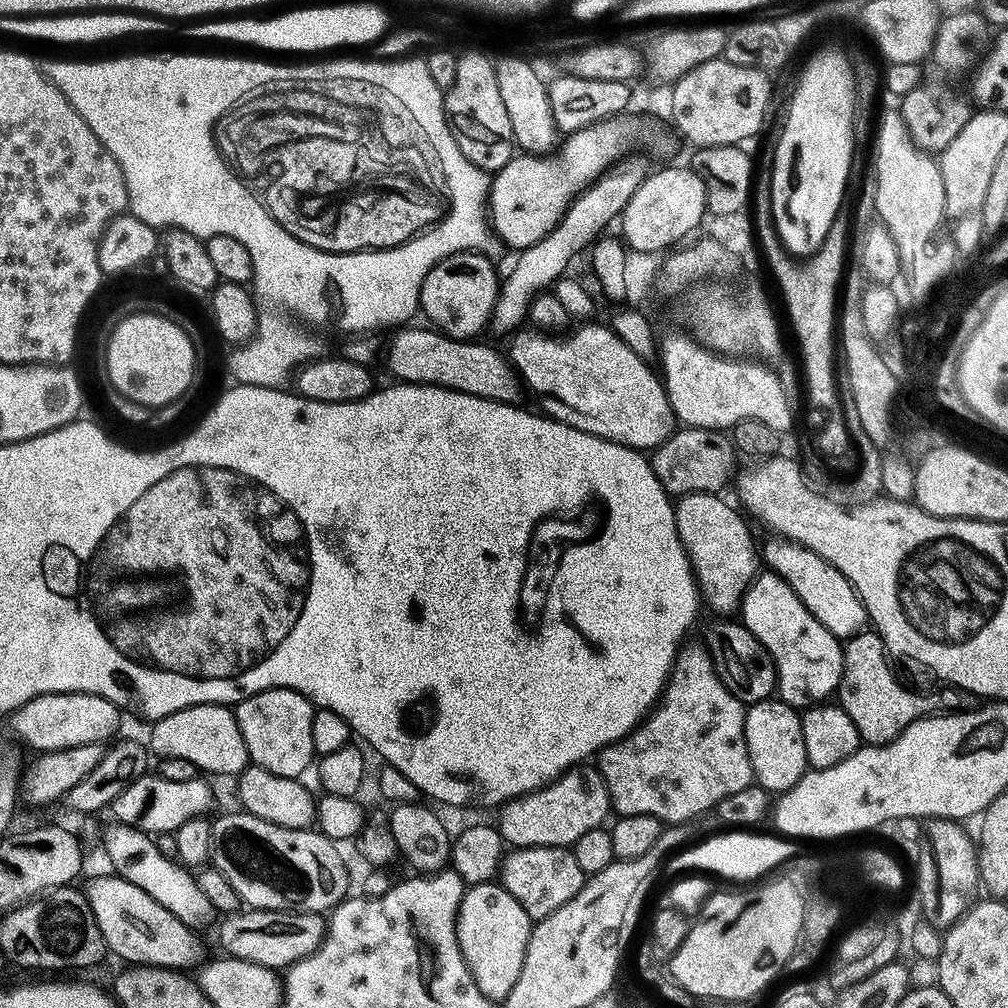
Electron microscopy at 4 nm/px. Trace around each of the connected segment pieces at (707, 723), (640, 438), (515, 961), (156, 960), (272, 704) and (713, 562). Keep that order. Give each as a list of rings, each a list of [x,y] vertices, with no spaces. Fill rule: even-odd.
[[[691,642],[685,643],[680,651],[676,653],[676,661],[672,664],[672,673],[668,675],[668,682],[660,694],[659,700],[649,711],[648,715],[641,719],[640,723],[632,729],[628,735],[621,738],[618,742],[607,744],[598,754],[598,770],[608,787],[608,793],[612,799],[611,811],[617,817],[633,816],[634,814],[650,814],[660,820],[661,825],[671,826],[674,824],[687,825],[688,820],[695,816],[700,816],[703,812],[711,813],[716,805],[721,804],[730,794],[738,794],[738,790],[746,790],[753,783],[752,767],[750,758],[746,750],[746,738],[744,737],[744,714],[746,706],[740,701],[739,696],[735,696],[716,673],[716,666],[712,663],[712,657],[707,651],[695,648]]]
[[[584,322],[573,330],[569,336],[566,334],[545,334],[540,330],[531,330],[532,332],[524,332],[520,330],[511,337],[512,341],[512,352],[510,351],[510,359],[512,366],[516,370],[517,376],[520,377],[523,387],[528,388],[532,391],[532,396],[541,404],[543,411],[547,413],[551,419],[560,420],[563,424],[568,424],[572,428],[582,430],[586,434],[591,436],[597,436],[603,440],[609,440],[615,444],[625,444],[628,448],[634,448],[637,450],[654,450],[656,449],[663,440],[669,439],[674,432],[674,417],[672,414],[672,407],[668,401],[668,391],[664,388],[661,377],[656,376],[651,372],[649,361],[643,360],[634,354],[630,346],[626,346],[626,342],[620,340],[618,334],[612,330],[607,323],[604,324],[592,324],[593,322]]]
[[[499,882],[473,884],[467,889],[456,914],[456,937],[464,955],[466,966],[482,994],[486,998],[503,1002],[514,990],[518,974],[522,974],[522,962],[526,954],[528,936],[534,920]]]
[[[117,874],[110,876],[96,876],[86,887],[88,905],[98,922],[98,930],[102,930],[104,947],[112,952],[128,966],[145,964],[151,968],[174,968],[177,970],[196,970],[205,963],[204,944],[199,940],[197,929],[186,926],[170,910],[160,905],[150,895],[132,882],[128,882]]]
[[[267,688],[241,700],[234,713],[249,761],[257,768],[270,770],[270,774],[291,780],[303,777],[303,772],[313,767],[316,756],[310,727],[313,711],[311,700],[289,688]]]
[[[695,492],[679,497],[674,507],[678,538],[692,563],[696,587],[700,589],[703,603],[721,612],[724,615],[721,617],[728,618],[731,612],[739,609],[746,590],[758,575],[758,544],[752,541],[749,521],[735,507],[732,509],[724,498],[720,494]]]

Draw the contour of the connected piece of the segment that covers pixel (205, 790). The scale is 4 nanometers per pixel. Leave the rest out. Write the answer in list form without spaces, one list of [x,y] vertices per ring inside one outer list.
[[[141,774],[131,780],[126,790],[115,793],[112,812],[117,821],[149,834],[175,834],[188,819],[203,817],[212,804],[212,788],[197,778],[190,782],[170,782],[159,774]]]

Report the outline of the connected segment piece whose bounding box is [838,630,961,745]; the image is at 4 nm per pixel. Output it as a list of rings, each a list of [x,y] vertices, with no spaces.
[[[865,630],[847,637],[843,649],[844,673],[840,679],[838,703],[846,710],[846,714],[850,714],[850,722],[854,722],[865,745],[888,744],[898,733],[906,730],[910,722],[921,720],[929,714],[943,714],[961,707],[961,693],[955,687],[944,686],[941,692],[919,696],[906,685],[899,684],[888,665],[889,653],[875,630]]]

